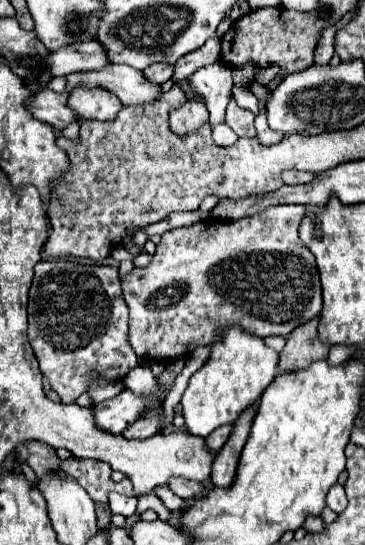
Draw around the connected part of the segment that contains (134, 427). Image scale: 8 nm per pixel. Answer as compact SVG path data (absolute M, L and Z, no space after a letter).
M163 406L155 408L153 412L149 412L147 416L139 418L135 424L131 424L127 428L127 432L123 432L125 438L147 438L151 434L157 434L163 422Z

